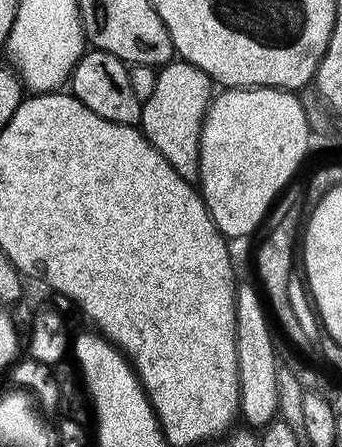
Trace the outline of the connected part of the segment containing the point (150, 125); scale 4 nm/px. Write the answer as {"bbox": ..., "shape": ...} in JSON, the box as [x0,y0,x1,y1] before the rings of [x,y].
{"bbox":[138,57,213,185],"shape":[[[176,57],[158,68],[156,84],[147,100],[143,101],[143,112],[138,126],[143,136],[177,169],[185,182],[195,185],[200,182],[201,137],[207,108],[213,98],[213,82],[205,72],[186,60]]]}

